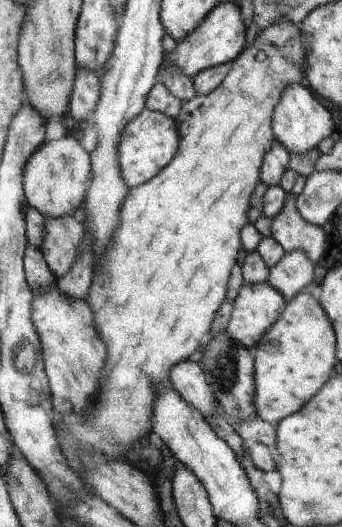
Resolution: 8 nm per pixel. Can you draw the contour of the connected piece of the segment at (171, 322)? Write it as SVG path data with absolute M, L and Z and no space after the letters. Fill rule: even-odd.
M281 16L279 22L275 22L273 26L265 28L263 32L257 34L253 44L248 46L241 52L241 54L232 61L232 68L229 74L215 87L215 90L209 94L201 95L195 94L189 102L183 102L181 112L176 118L177 132L179 132L179 148L171 162L159 174L156 174L149 182L141 186L130 187L128 196L125 197L124 205L121 206L121 222L117 226L117 230L113 232L111 242L101 250L98 250L99 257L97 259L97 269L94 271L93 284L89 291L86 301L93 310L95 315L95 326L98 332L101 332L100 338L105 342L105 346L109 346L109 362L105 362L105 384L101 390L101 402L99 406L93 410L91 414L91 424L85 424L85 416L77 416L77 414L57 414L54 421L57 426L57 440L61 442L61 450L65 450L65 458L69 462L69 466L79 474L83 482L83 488L95 496L93 486L87 482L87 470L85 464L81 460L81 472L79 472L79 456L83 456L83 446L91 446L95 450L103 450L105 454L113 456L120 456L137 442L137 440L152 437L153 428L153 414L156 398L162 394L162 390L166 387L169 380L169 372L171 368L185 360L185 358L194 358L198 353L198 349L208 341L209 330L213 324L215 312L219 310L219 306L225 300L227 294L227 285L230 279L231 269L233 264L237 262L239 249L242 245L240 240L240 232L243 226L248 223L247 212L249 212L249 200L251 194L255 190L255 186L259 184L261 174L261 163L263 156L267 150L271 150L277 144L277 140L271 128L271 118L273 118L273 108L277 106L281 92L285 90L289 84L301 84L305 78L305 48L303 48L303 38L301 38L301 24L293 24L289 18Z

